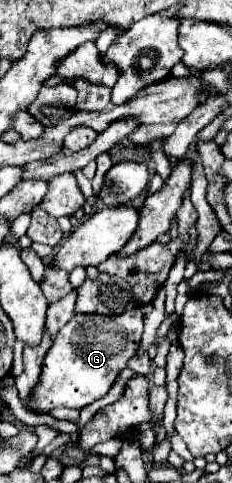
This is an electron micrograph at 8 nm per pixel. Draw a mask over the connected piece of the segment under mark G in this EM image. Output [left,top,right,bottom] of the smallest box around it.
[27,308,143,414]

